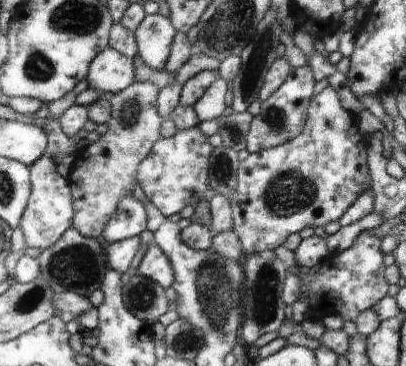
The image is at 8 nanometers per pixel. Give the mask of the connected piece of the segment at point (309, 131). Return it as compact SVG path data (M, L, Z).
M327 86L322 89L316 99L312 99L307 109L307 125L306 129L298 137L282 143L276 147L272 147L267 150L259 151L258 153L251 153L239 163L237 171L237 185L234 195L232 195L231 201L231 213L234 221L234 229L240 239L245 255L252 255L260 253L264 249L270 249L274 251L279 245L283 245L288 237L292 234L299 233L304 227L323 227L330 223L330 221L339 220L344 211L366 191L366 185L368 185L368 167L366 167L366 149L362 147L362 133L358 133L357 118L355 115L350 115L348 111L342 109L340 105L340 99L336 95L335 88Z

